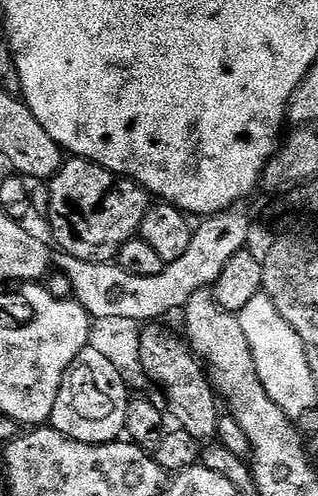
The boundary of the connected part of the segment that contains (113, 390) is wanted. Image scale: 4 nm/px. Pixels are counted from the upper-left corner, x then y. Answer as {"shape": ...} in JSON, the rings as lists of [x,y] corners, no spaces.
{"shape":[[[88,348],[75,357],[73,364],[69,364],[69,368],[61,380],[61,388],[57,392],[57,404],[53,404],[49,425],[51,429],[61,432],[67,438],[72,438],[85,444],[97,444],[100,446],[106,442],[114,442],[124,437],[125,412],[127,411],[128,401],[129,387],[122,378],[121,372],[108,360],[105,360],[100,353]]]}

